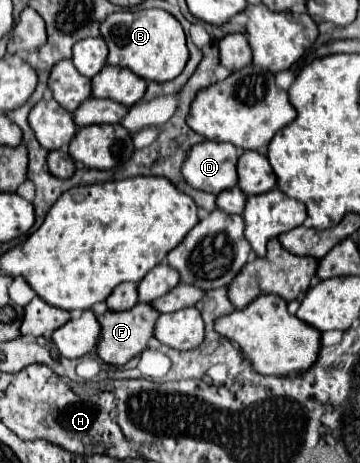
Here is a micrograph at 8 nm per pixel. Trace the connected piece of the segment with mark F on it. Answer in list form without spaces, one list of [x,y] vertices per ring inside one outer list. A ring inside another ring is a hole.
[[[135,304],[131,310],[125,312],[111,312],[107,310],[105,314],[97,316],[97,322],[101,324],[101,338],[97,342],[95,354],[113,366],[123,366],[129,358],[141,354],[147,348],[147,340],[153,336],[153,324],[157,320],[159,312],[153,312],[149,304]]]

